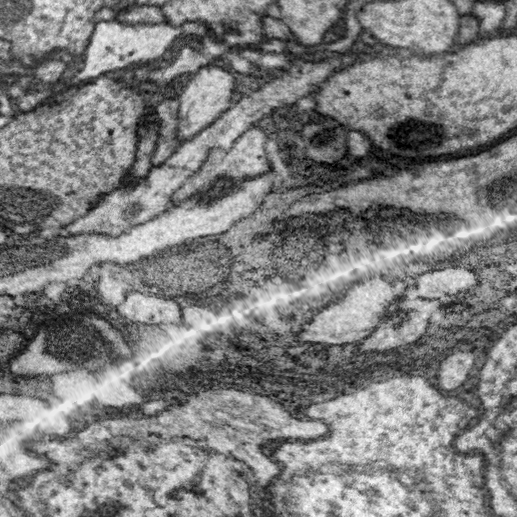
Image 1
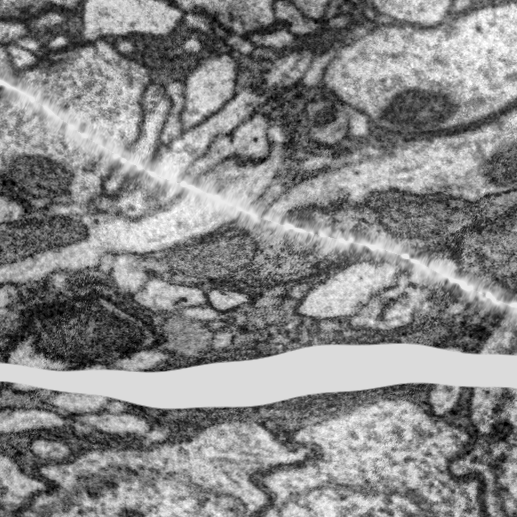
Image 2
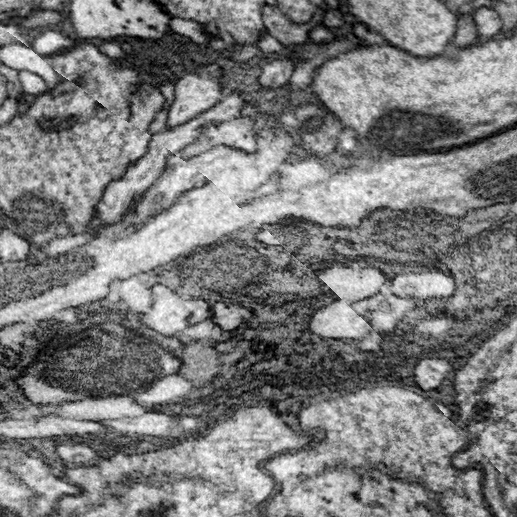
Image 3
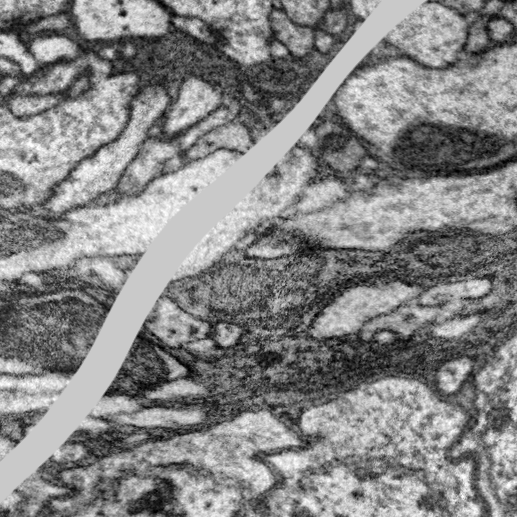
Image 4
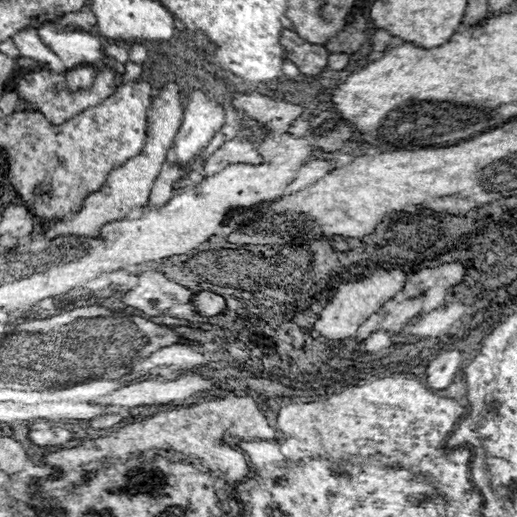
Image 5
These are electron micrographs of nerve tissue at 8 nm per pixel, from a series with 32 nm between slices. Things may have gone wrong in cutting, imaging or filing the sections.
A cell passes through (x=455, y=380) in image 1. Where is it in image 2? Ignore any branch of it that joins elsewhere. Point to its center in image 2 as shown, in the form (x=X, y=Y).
(x=445, y=396)

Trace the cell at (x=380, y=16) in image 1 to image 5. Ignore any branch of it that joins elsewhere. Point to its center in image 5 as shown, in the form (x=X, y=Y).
(x=428, y=13)

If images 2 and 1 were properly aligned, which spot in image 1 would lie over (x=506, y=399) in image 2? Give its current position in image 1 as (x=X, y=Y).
(x=516, y=371)

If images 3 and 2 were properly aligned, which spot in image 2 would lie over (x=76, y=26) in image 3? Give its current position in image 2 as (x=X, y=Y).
(x=87, y=24)

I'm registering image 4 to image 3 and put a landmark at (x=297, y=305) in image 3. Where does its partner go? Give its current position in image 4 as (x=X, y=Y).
(x=293, y=316)

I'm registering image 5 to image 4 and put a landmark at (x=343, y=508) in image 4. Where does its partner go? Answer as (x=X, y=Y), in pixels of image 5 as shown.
(x=318, y=509)

